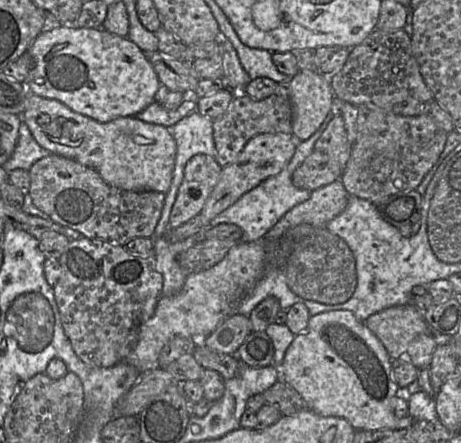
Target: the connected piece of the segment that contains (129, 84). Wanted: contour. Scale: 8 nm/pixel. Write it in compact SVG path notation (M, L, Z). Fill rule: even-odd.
M59 25L51 29L46 29L36 37L28 48L27 52L33 57L35 62L33 70L25 80L25 85L28 92L43 98L56 99L74 112L88 116L101 123L110 122L114 119L122 117L135 117L139 112L143 111L153 102L155 102L155 94L161 85L158 76L153 66L149 62L146 54L133 41L131 41L128 37L121 37L119 35L110 33L103 28L78 28L75 26Z

